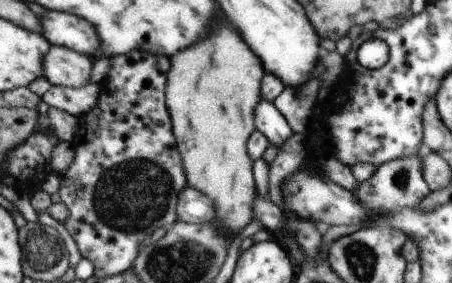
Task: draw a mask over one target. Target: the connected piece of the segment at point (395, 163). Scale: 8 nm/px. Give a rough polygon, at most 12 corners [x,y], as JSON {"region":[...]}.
{"region":[[420,153],[378,164],[350,190],[380,216],[431,191]]}

